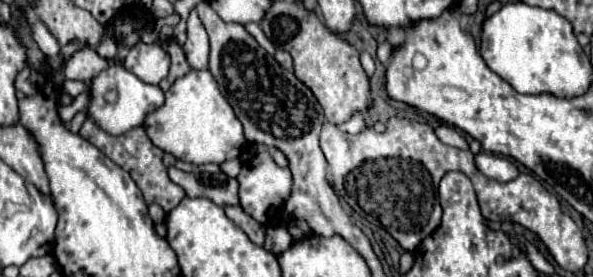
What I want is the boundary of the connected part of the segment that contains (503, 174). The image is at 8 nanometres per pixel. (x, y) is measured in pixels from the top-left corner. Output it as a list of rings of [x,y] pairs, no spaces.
[[[486,152],[476,154],[476,166],[482,174],[498,182],[510,182],[518,176],[518,168],[514,162],[494,156],[494,154],[486,154]]]

